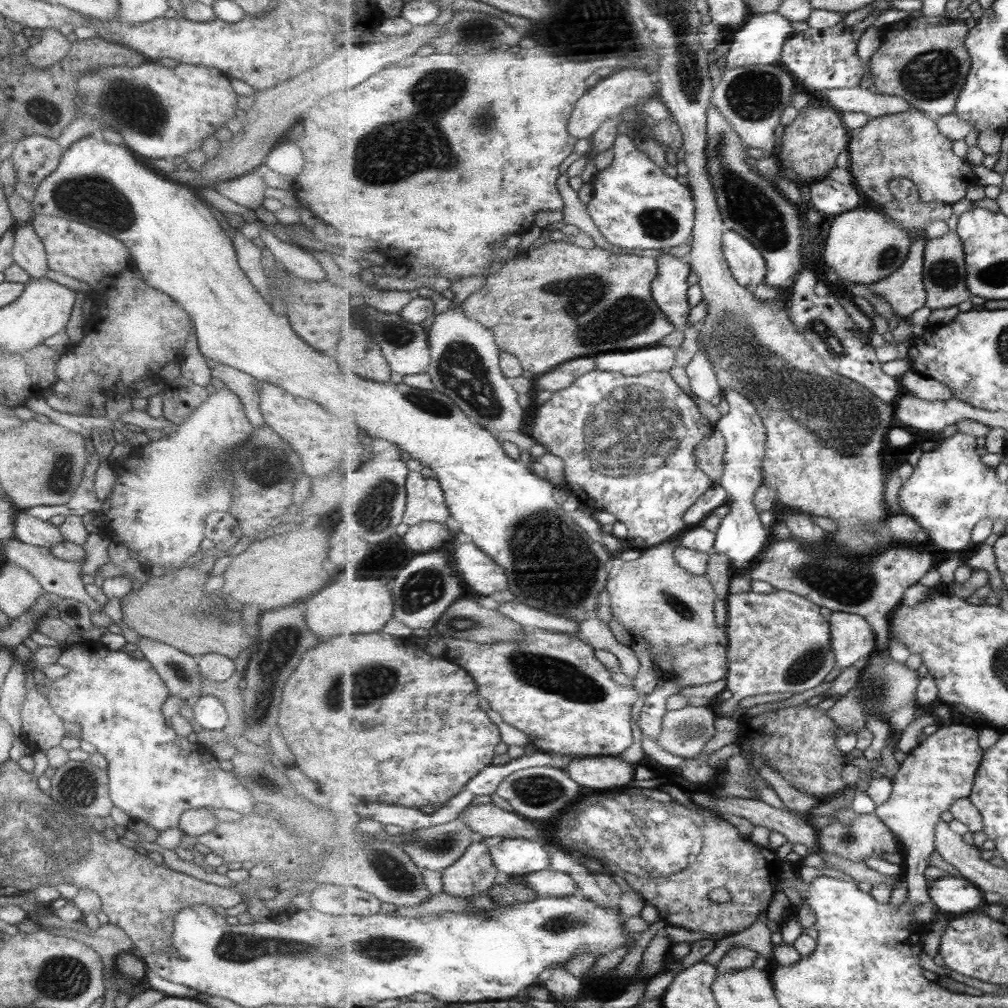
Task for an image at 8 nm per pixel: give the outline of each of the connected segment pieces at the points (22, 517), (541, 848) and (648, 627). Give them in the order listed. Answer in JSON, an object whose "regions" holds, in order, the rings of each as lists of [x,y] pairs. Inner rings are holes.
{"regions":[[[[18,510],[14,514],[13,536],[32,546],[49,548],[53,543],[63,541],[57,527],[49,523],[49,521],[35,518],[33,515]]],[[[502,839],[490,843],[495,866],[504,877],[521,877],[550,868],[551,851],[539,842],[525,839]]],[[[669,539],[667,542],[647,550],[643,550],[643,556],[632,562],[625,562],[619,556],[612,560],[608,578],[607,592],[611,594],[612,616],[635,636],[641,636],[651,646],[651,659],[669,653],[674,656],[671,672],[659,674],[660,678],[677,681],[681,684],[681,690],[685,687],[711,684],[717,680],[727,678],[730,672],[730,638],[725,625],[719,624],[716,618],[717,592],[706,577],[693,575],[679,565],[675,554],[679,540]]]]}

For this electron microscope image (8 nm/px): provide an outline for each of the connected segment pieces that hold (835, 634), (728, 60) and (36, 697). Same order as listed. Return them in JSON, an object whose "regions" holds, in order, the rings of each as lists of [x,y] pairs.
{"regions":[[[[834,612],[830,617],[830,628],[838,667],[842,671],[876,652],[877,635],[863,616]]],[[[779,12],[751,14],[742,28],[735,31],[730,49],[720,62],[721,73],[751,65],[780,65],[785,42],[794,34],[796,31],[793,29],[792,21]]],[[[37,686],[25,689],[25,701],[21,703],[21,738],[36,751],[46,751],[59,744],[66,736],[64,722],[52,711],[47,699],[37,691]]]]}

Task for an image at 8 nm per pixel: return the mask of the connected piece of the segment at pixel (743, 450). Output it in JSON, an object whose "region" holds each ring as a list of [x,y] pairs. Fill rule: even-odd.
{"region":[[[727,389],[723,397],[730,404],[730,411],[729,414],[722,415],[715,425],[725,437],[728,448],[724,454],[725,467],[721,485],[725,487],[730,498],[727,502],[730,514],[722,519],[716,532],[714,552],[729,556],[733,569],[749,570],[770,547],[771,532],[765,530],[765,524],[761,522],[760,510],[754,499],[764,485],[766,468],[763,466],[766,462],[768,428],[763,422],[758,406],[755,406],[747,395]]]}

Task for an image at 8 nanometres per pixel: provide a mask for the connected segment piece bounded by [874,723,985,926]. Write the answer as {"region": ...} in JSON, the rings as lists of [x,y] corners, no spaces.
{"region":[[[961,723],[941,725],[908,753],[893,777],[891,798],[875,808],[874,813],[895,832],[902,844],[908,903],[912,906],[914,918],[926,926],[933,923],[933,914],[940,913],[930,895],[925,876],[925,870],[931,868],[929,858],[937,850],[937,825],[942,821],[942,814],[950,811],[955,802],[973,794],[984,753],[977,729]]]}

